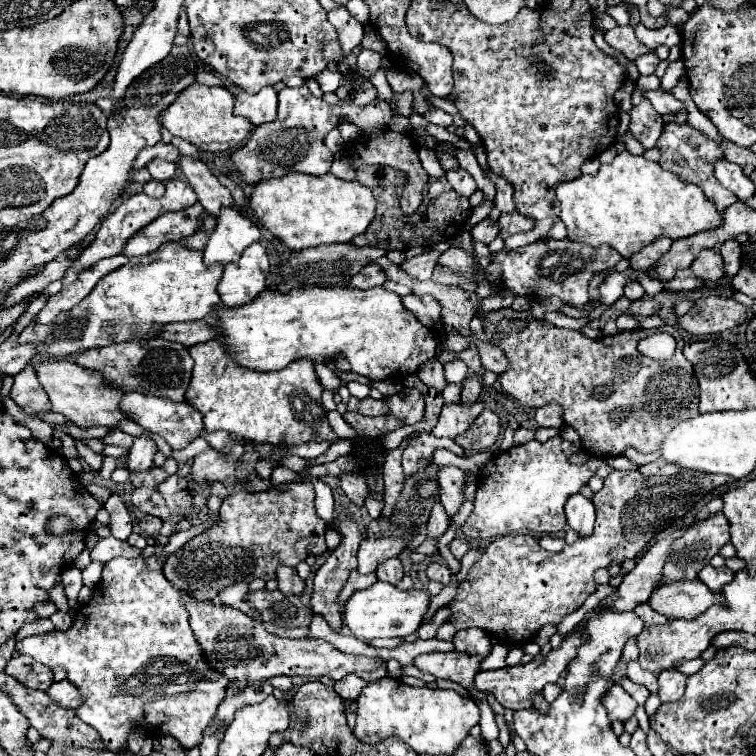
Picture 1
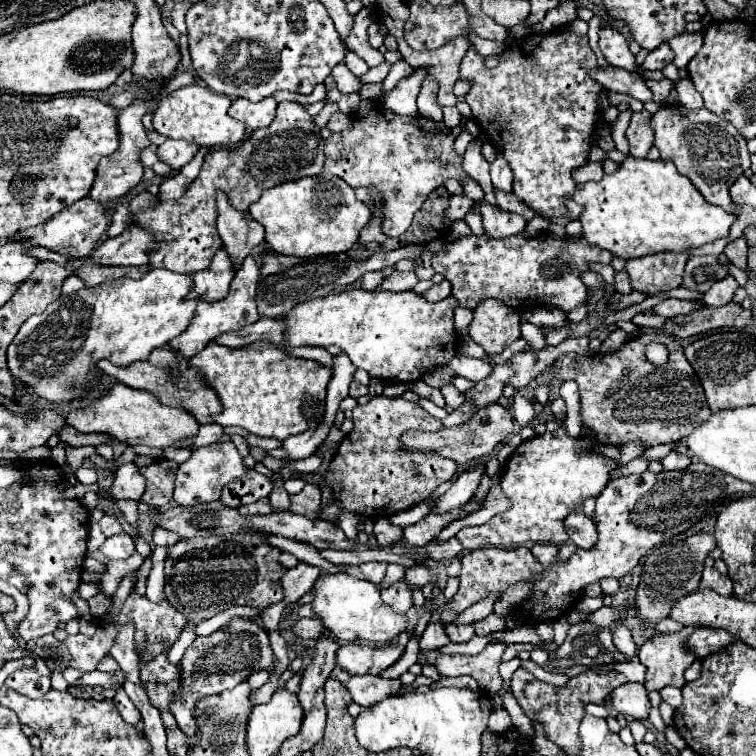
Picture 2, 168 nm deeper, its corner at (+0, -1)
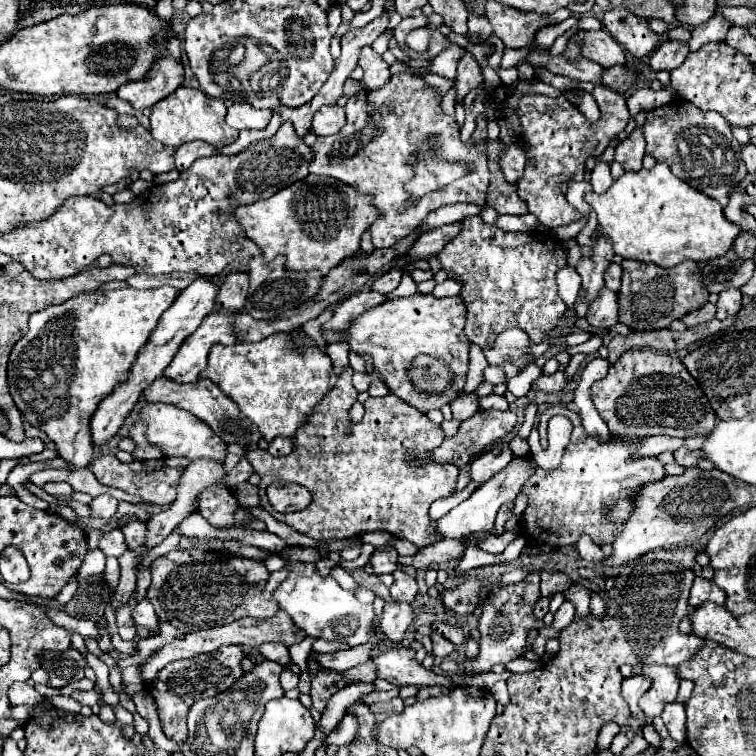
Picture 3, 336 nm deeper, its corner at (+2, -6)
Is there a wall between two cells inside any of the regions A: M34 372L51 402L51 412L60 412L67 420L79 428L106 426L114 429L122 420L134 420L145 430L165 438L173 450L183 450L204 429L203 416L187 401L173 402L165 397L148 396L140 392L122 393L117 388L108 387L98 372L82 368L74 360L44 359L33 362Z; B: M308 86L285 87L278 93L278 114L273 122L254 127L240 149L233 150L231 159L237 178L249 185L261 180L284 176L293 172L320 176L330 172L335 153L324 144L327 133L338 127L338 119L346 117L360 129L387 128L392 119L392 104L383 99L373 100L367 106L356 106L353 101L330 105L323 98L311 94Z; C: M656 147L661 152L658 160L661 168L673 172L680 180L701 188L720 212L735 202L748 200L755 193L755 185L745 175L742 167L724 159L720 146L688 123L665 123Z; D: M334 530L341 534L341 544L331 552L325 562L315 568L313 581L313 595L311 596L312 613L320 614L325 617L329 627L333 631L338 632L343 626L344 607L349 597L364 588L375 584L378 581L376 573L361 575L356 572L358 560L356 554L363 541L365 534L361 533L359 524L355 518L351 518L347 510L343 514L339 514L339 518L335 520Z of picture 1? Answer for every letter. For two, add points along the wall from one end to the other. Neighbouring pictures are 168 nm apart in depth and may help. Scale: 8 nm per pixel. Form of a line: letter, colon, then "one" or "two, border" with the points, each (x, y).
A: two, border (122, 393), (118, 407), (127, 417)
B: one
C: two, border (723, 159), (720, 158), (713, 164), (713, 174), (738, 200)
D: two, border (355, 570), (353, 569), (350, 572), (337, 596), (336, 601), (339, 613), (342, 616)

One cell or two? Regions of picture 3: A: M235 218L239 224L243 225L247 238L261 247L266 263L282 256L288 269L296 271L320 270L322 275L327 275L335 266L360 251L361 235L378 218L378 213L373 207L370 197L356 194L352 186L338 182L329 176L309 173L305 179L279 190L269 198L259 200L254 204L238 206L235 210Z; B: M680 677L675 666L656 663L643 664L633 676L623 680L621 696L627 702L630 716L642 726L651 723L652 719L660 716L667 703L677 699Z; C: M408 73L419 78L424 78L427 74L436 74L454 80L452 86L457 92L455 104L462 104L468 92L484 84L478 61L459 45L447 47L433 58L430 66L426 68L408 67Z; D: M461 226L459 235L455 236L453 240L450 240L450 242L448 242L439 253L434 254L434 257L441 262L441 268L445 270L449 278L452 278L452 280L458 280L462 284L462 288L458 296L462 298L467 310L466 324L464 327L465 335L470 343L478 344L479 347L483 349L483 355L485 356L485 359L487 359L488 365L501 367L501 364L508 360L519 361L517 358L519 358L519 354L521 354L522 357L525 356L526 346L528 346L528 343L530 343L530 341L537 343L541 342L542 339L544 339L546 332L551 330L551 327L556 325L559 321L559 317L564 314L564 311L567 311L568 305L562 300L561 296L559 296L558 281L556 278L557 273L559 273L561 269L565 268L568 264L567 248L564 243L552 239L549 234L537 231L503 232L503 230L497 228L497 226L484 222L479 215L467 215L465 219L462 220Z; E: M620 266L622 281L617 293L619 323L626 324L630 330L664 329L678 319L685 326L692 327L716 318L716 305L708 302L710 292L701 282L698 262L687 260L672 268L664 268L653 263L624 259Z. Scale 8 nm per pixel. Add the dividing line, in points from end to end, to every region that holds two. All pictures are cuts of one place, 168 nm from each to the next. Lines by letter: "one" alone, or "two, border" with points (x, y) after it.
A: one
B: two, border (637, 671), (649, 680), (649, 686), (637, 703), (642, 711), (651, 719)
C: two, border (465, 50), (459, 56), (455, 65), (454, 79)
D: two, border (530, 340), (522, 329), (511, 326), (500, 330), (482, 348)
E: two, border (707, 302), (685, 313), (680, 319)

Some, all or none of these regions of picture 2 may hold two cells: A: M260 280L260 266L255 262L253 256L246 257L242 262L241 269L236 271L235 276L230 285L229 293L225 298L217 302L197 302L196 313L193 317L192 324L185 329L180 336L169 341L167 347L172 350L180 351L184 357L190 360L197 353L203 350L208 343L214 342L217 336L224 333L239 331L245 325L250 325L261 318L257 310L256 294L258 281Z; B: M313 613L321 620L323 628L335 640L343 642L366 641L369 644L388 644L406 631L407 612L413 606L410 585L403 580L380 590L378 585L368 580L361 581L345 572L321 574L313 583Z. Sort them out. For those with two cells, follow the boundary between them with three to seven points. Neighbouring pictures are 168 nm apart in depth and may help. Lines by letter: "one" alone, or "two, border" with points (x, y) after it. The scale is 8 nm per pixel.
A: one
B: two, border (380, 590), (380, 598), (386, 604), (397, 612), (405, 614)

